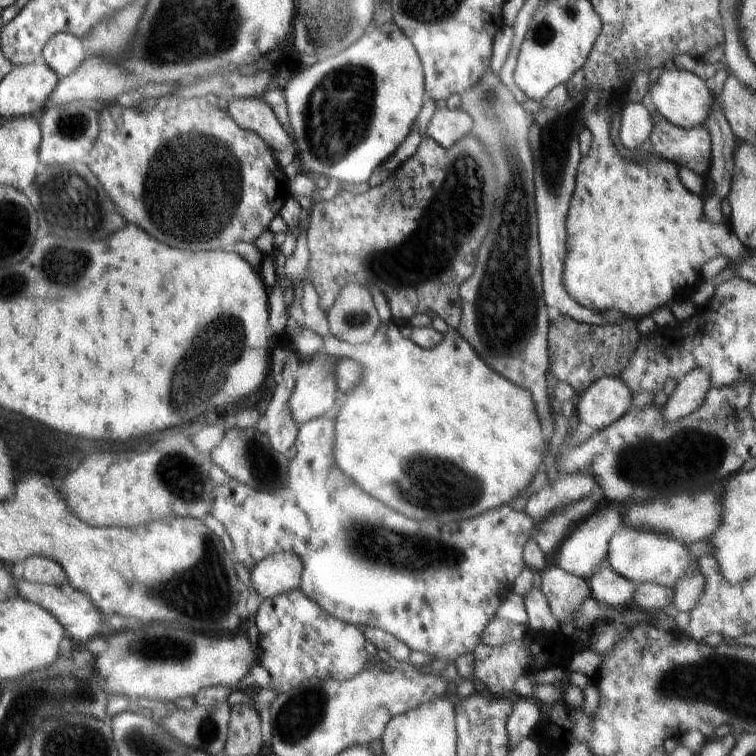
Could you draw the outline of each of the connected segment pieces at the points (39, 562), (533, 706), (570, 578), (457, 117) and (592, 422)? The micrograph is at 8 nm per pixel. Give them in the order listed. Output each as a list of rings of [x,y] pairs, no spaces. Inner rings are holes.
[[[41,556],[25,559],[23,578],[28,582],[54,586],[68,582],[64,569],[57,562]]]
[[[515,696],[511,715],[506,722],[506,730],[510,737],[510,748],[520,744],[522,738],[529,736],[530,731],[540,720],[538,703],[533,699]]]
[[[547,566],[541,572],[541,591],[548,599],[552,614],[560,624],[570,620],[572,614],[591,596],[587,579],[560,570],[558,566]]]
[[[437,108],[428,123],[426,136],[435,140],[442,148],[450,148],[456,140],[472,132],[472,125],[472,118],[461,108]]]
[[[618,375],[602,376],[580,395],[575,409],[580,421],[599,431],[630,410],[633,406],[632,395]]]

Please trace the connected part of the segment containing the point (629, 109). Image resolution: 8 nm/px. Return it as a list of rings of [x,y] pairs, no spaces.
[[[629,103],[623,107],[619,138],[622,146],[633,151],[642,145],[647,147],[654,128],[654,120],[648,109],[639,103]]]

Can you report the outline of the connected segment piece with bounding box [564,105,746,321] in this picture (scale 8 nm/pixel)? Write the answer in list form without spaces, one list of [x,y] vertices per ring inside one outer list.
[[[609,105],[608,108],[595,110],[584,118],[583,128],[590,130],[592,146],[580,158],[578,172],[576,172],[574,194],[571,198],[572,204],[570,204],[570,212],[568,212],[568,218],[566,218],[566,249],[568,252],[566,252],[566,262],[564,262],[564,288],[578,304],[582,304],[588,310],[598,310],[601,313],[603,310],[616,308],[618,312],[624,314],[625,318],[636,321],[644,318],[644,316],[651,315],[654,310],[662,306],[666,307],[680,298],[689,297],[695,286],[699,284],[700,270],[708,260],[716,258],[716,256],[724,256],[724,258],[729,258],[731,262],[735,262],[742,254],[745,254],[746,248],[742,242],[739,242],[739,238],[734,234],[728,223],[710,222],[704,216],[704,197],[692,194],[683,185],[683,181],[680,180],[678,174],[678,166],[675,163],[663,159],[648,148],[640,162],[622,157],[618,153],[612,141],[612,136],[610,136],[610,120],[612,120],[612,114],[618,110],[615,106]]]

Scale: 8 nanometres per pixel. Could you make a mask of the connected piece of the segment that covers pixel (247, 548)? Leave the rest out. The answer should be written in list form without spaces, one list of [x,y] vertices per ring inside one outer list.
[[[334,413],[327,416],[314,418],[300,424],[298,427],[298,436],[295,442],[296,456],[288,461],[288,482],[282,487],[278,494],[266,494],[254,490],[246,484],[242,484],[237,480],[230,479],[224,484],[216,483],[214,486],[214,506],[212,506],[211,514],[222,523],[225,531],[228,532],[234,545],[233,558],[242,563],[248,570],[252,570],[254,564],[262,562],[266,556],[276,553],[294,553],[302,560],[301,589],[303,593],[311,598],[312,601],[318,603],[319,606],[330,616],[338,618],[338,620],[356,625],[359,628],[376,627],[395,636],[401,640],[412,650],[423,652],[436,658],[443,658],[447,662],[456,662],[456,660],[466,653],[472,653],[473,650],[481,642],[481,636],[486,625],[496,614],[498,606],[500,606],[500,592],[498,592],[498,584],[500,580],[515,580],[526,563],[522,557],[524,552],[524,544],[528,541],[536,521],[526,511],[516,511],[511,506],[499,506],[494,510],[487,510],[478,516],[470,517],[466,520],[450,524],[440,524],[438,520],[410,520],[399,512],[394,512],[382,502],[378,502],[376,498],[372,498],[366,494],[358,484],[348,478],[346,474],[338,468],[334,462],[334,423],[336,418]]]

